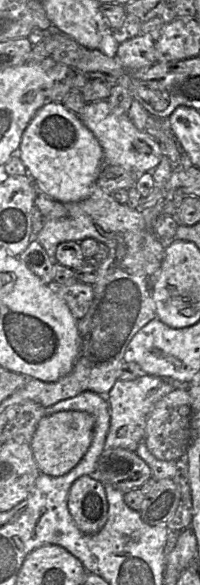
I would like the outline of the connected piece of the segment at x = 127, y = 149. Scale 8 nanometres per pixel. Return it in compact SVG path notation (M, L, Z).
M107 100L87 103L78 116L99 141L104 163L123 166L136 174L152 172L159 164L162 158L160 143L145 131L136 128L127 114L116 113Z

